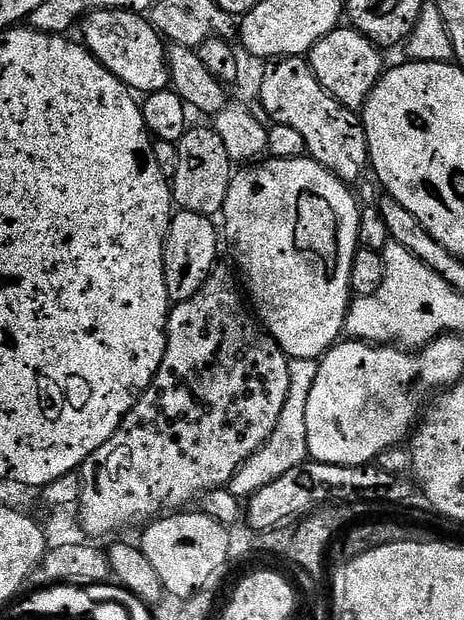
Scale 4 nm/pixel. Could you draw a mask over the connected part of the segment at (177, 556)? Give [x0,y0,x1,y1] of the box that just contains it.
[141,513,229,601]

